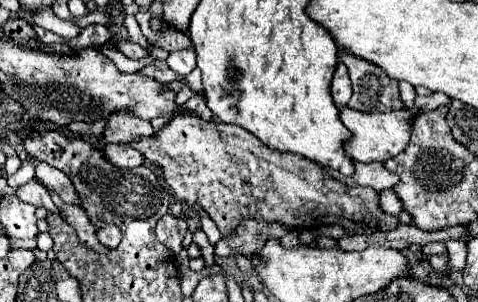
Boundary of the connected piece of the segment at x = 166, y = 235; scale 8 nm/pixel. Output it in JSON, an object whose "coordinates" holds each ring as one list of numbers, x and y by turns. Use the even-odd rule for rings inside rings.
{"coordinates":[[167,213,157,221,155,235,177,257,181,251,181,241,183,241,187,229,189,227,187,227,185,217,173,217,171,213]]}

